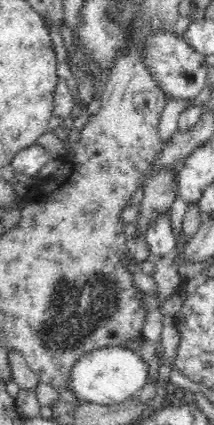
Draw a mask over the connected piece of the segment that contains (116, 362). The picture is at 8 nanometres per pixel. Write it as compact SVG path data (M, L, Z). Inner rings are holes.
M121 346L104 347L80 356L72 366L67 387L80 403L114 405L136 397L149 382L148 364L138 352Z

